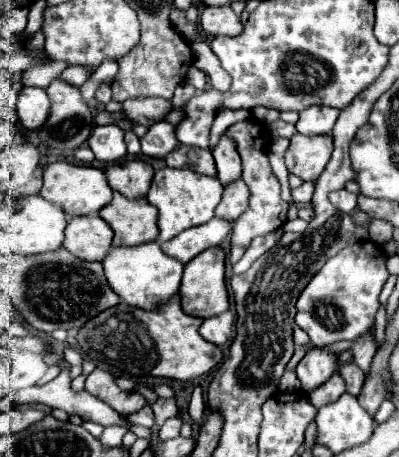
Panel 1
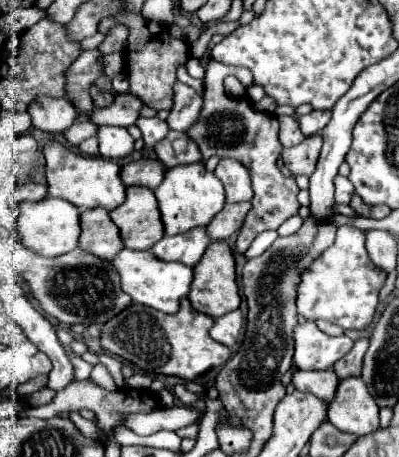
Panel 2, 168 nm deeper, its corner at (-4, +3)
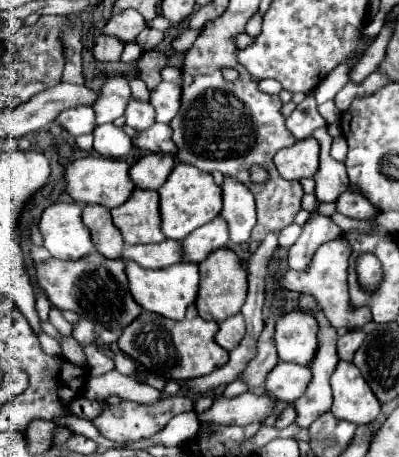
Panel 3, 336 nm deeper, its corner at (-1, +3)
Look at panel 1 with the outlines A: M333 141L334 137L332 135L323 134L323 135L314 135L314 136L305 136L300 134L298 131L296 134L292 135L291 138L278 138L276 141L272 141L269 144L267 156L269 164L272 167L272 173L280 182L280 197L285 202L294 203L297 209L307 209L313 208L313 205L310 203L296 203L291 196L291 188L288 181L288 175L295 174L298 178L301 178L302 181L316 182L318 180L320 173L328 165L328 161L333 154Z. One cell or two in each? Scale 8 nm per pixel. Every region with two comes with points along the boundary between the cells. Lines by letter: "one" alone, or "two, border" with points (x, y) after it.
A: two, border (289, 139), (284, 152), (284, 163), (289, 172)

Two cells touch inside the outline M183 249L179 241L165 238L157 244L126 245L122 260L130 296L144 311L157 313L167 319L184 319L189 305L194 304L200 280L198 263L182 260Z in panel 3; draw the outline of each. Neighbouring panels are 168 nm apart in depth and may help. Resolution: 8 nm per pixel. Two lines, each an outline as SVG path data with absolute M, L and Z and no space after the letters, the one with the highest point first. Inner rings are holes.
M165 238L165 241L157 244L126 245L122 260L135 261L143 268L161 269L180 263L182 256L181 243Z
M124 260L124 263L130 296L144 311L175 321L184 319L188 306L194 304L197 297L200 280L198 263L181 260L180 263L161 269L143 268L135 261Z

